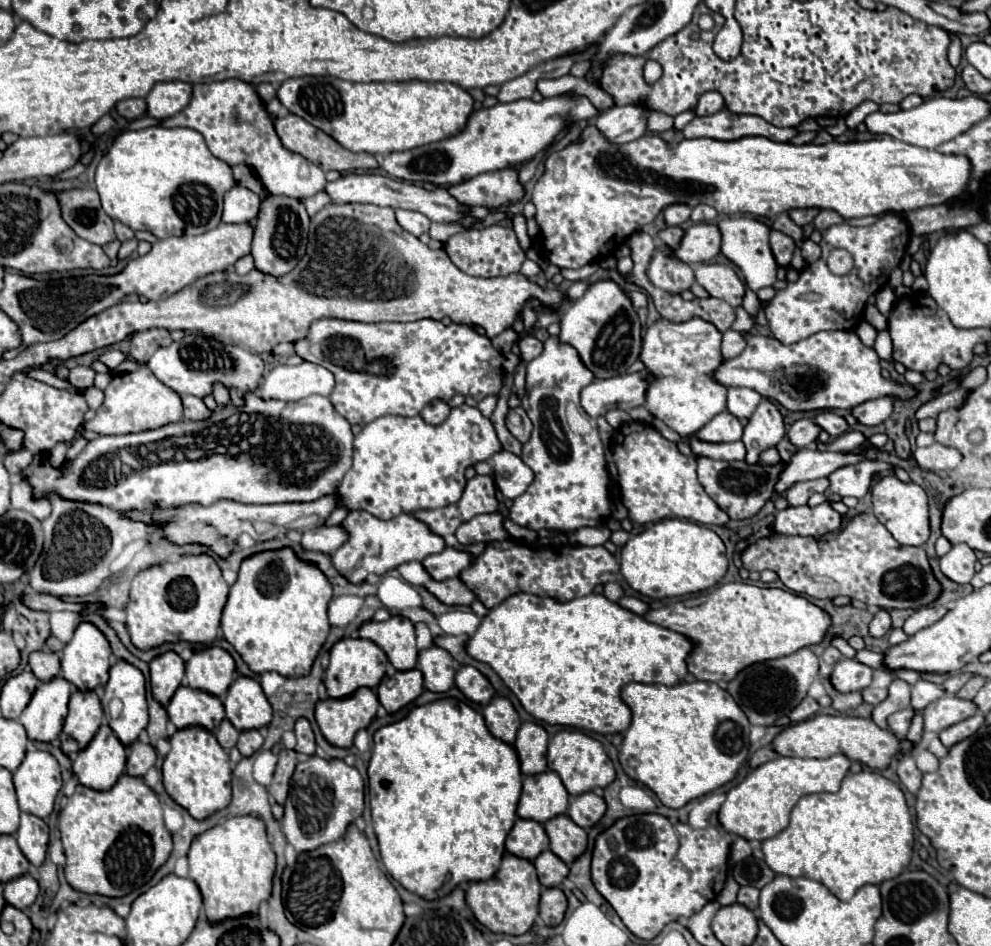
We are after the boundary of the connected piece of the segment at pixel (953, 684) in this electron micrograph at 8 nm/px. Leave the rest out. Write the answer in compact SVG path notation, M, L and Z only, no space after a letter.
M954 673L954 675L950 675L950 677L944 681L944 685L942 685L944 693L950 693L950 695L958 693L958 689L962 689L962 685L970 679L970 675L972 675L972 673Z

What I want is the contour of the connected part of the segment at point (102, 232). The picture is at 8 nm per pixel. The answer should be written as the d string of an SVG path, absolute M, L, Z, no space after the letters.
M66 189L56 191L62 219L74 233L94 245L114 241L114 221L102 211L98 193L94 189Z

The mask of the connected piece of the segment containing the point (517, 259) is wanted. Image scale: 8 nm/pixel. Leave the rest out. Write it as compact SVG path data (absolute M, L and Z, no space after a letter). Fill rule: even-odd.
M492 225L482 231L468 229L464 233L456 233L446 241L444 249L460 271L474 277L506 277L510 273L518 273L526 259L524 249L516 239L516 233L510 227L500 227L500 225Z

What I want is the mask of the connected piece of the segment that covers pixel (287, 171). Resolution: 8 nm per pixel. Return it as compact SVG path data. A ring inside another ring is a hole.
M226 79L208 85L194 85L190 103L176 115L166 117L158 123L160 127L188 127L204 135L208 149L214 157L222 159L228 165L248 165L256 169L266 191L272 195L286 195L294 199L306 199L316 195L326 187L324 171L304 159L298 153L288 151L276 129L274 117L266 111L264 101L260 99L256 87L242 79Z

